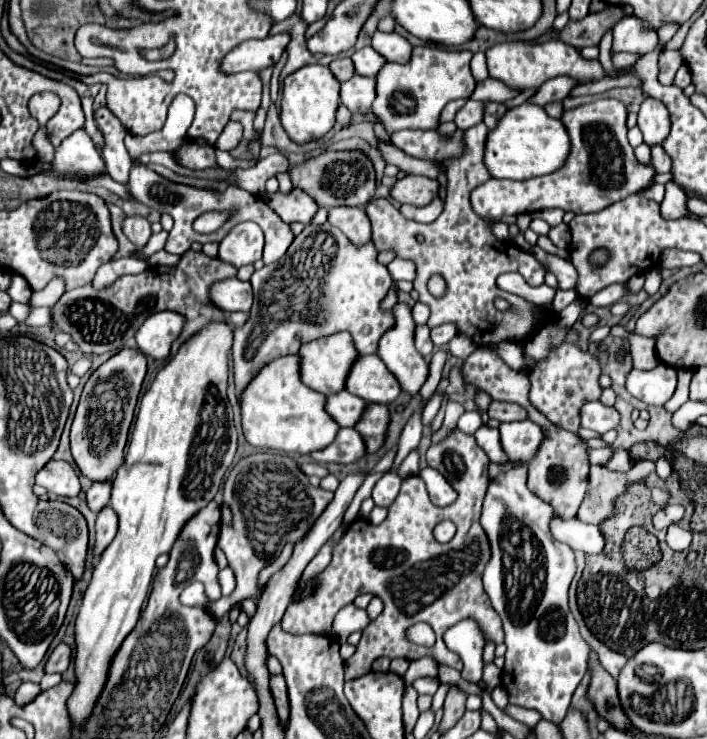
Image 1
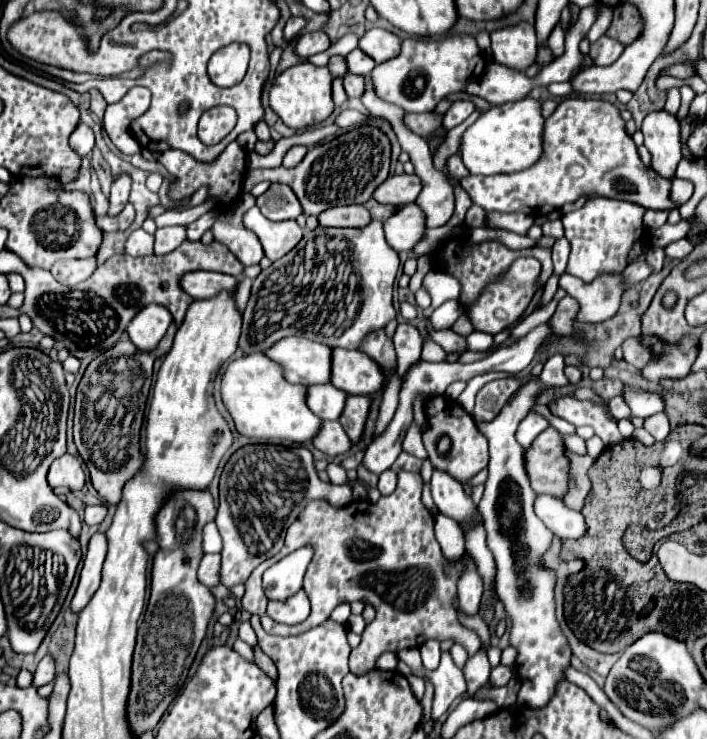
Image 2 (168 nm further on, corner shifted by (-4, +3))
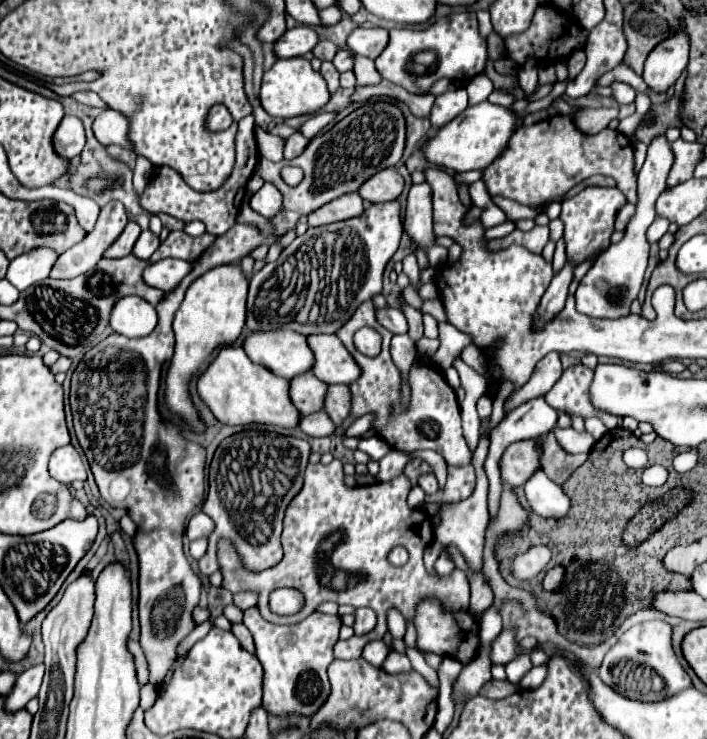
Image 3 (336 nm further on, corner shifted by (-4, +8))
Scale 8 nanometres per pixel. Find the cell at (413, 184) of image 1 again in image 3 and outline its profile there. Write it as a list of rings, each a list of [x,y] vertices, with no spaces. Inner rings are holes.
[[[391,167],[379,175],[373,175],[367,183],[363,183],[359,195],[371,203],[385,203],[395,201],[401,195],[403,187],[405,187],[403,177],[397,173],[395,167]]]

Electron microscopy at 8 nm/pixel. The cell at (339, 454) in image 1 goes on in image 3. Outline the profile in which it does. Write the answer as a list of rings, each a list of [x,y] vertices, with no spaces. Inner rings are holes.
[[[319,411],[319,415],[301,417],[299,429],[303,433],[307,433],[309,437],[331,437],[335,433],[335,425],[331,423],[331,419],[325,411]]]

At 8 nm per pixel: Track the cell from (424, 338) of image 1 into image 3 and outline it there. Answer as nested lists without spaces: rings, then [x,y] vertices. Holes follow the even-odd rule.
[[[377,309],[377,315],[379,315],[379,323],[389,329],[393,335],[403,335],[409,331],[409,325],[407,325],[407,319],[405,315],[399,311],[399,309]]]

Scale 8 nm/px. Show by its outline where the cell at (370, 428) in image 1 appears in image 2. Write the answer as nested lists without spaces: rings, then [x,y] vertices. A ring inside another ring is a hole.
[[[347,396],[347,404],[343,410],[343,416],[339,416],[339,422],[351,442],[359,442],[365,420],[369,414],[369,398],[367,396]]]

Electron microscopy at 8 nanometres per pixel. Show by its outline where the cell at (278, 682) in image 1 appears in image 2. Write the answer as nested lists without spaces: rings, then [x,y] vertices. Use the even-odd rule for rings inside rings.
[[[253,646],[253,656],[255,656],[255,664],[269,676],[269,678],[277,678],[277,670],[275,670],[275,664],[273,660],[259,648],[259,646]]]

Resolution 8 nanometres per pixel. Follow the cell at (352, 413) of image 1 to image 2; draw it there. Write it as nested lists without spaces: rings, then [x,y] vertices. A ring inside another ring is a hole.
[[[333,384],[309,386],[307,388],[307,406],[321,420],[337,420],[345,408],[347,394]]]

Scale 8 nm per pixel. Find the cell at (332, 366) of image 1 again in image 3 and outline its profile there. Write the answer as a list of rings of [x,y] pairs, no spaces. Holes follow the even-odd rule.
[[[287,329],[249,333],[243,341],[243,349],[253,363],[269,367],[275,375],[285,379],[309,373],[315,363],[307,337]]]

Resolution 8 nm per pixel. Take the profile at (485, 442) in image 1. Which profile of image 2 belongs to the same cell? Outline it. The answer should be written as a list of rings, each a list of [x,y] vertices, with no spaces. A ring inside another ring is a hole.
[[[551,356],[545,362],[541,374],[533,382],[525,384],[515,394],[515,398],[503,406],[501,414],[493,422],[479,426],[479,430],[489,440],[489,476],[485,482],[485,494],[479,504],[479,512],[485,520],[487,546],[493,552],[497,564],[497,594],[505,604],[505,610],[513,624],[511,646],[519,650],[515,670],[523,684],[517,695],[517,703],[531,708],[541,708],[551,700],[557,682],[563,680],[563,670],[569,666],[571,650],[555,620],[555,574],[539,566],[539,556],[549,548],[553,534],[533,512],[537,494],[531,492],[525,472],[523,448],[515,440],[515,430],[545,390],[569,384],[563,368],[563,356]]]

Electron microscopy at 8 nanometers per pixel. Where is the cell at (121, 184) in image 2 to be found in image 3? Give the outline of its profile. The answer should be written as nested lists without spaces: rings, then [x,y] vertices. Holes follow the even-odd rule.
[[[109,201],[99,215],[99,221],[87,237],[77,243],[75,247],[67,249],[65,253],[59,255],[51,269],[53,279],[73,279],[79,277],[87,271],[91,271],[103,253],[113,245],[113,241],[121,235],[121,231],[127,225],[127,215],[125,207],[121,201]]]

